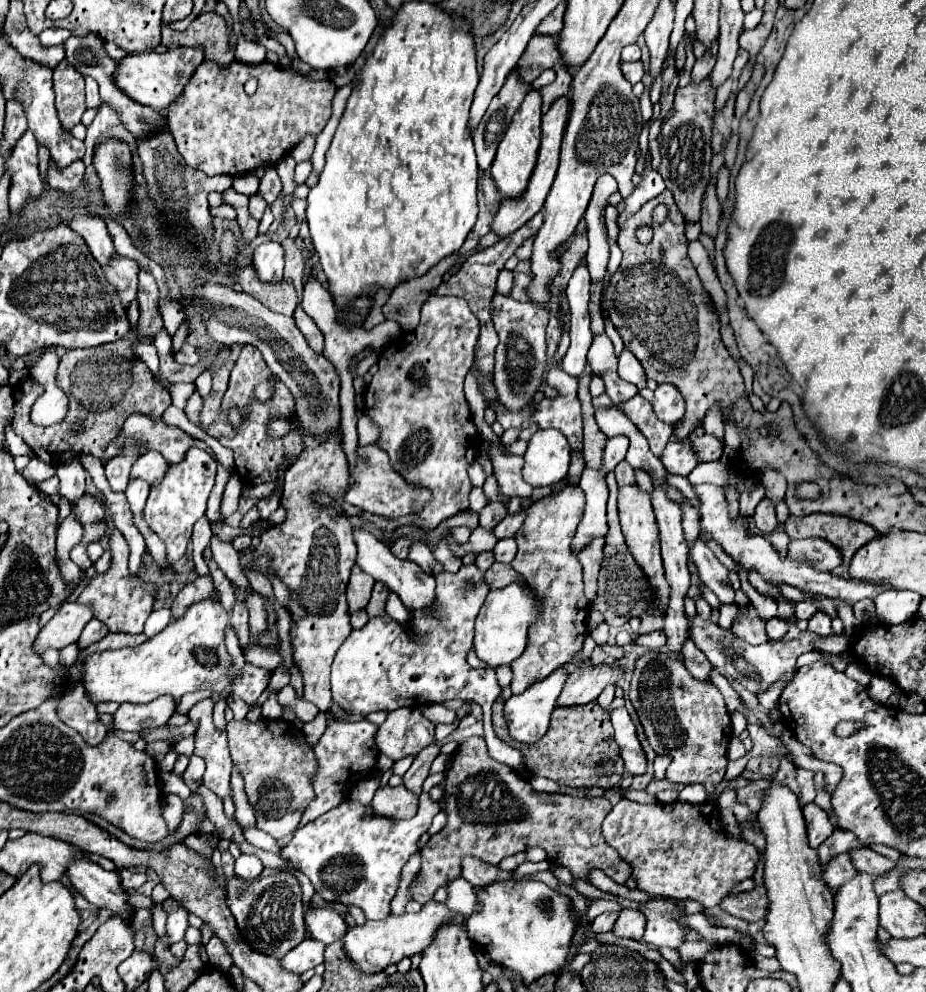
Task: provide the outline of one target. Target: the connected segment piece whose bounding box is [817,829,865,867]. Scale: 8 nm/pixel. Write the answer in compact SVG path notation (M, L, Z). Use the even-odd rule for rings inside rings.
M835 829L833 835L831 835L829 839L826 839L817 849L819 865L823 867L823 865L825 865L827 861L831 861L835 855L849 853L853 847L857 849L857 847L865 847L865 845L859 843L853 833L843 831L843 829Z

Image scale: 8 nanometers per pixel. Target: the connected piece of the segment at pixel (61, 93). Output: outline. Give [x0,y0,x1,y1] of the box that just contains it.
[53,59,85,131]

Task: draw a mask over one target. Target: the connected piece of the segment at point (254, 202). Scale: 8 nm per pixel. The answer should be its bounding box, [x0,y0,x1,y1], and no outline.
[249,195,267,221]

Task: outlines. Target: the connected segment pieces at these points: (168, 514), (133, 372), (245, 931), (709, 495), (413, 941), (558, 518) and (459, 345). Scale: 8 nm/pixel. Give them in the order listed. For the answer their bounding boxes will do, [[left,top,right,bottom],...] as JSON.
[[145,449,215,563],[13,331,171,467],[227,869,305,959],[693,485,891,603],[343,901,457,973],[511,485,589,695],[363,295,481,531]]

